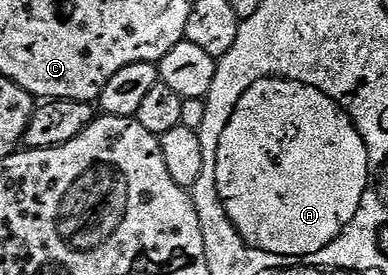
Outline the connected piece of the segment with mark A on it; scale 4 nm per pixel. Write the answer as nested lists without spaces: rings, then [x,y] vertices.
[[[261,79],[241,94],[242,107],[238,107],[238,115],[234,115],[234,123],[230,123],[226,139],[216,139],[216,146],[212,151],[213,190],[216,195],[226,195],[226,207],[230,207],[228,215],[234,215],[234,219],[238,219],[238,227],[246,231],[248,241],[262,243],[262,247],[270,247],[270,251],[315,251],[317,247],[322,247],[322,243],[326,243],[326,239],[330,239],[330,235],[334,235],[334,231],[338,231],[338,223],[342,223],[346,215],[357,213],[371,182],[370,154],[362,143],[358,130],[354,128],[354,122],[318,87],[309,87],[306,83],[297,83],[291,79]]]

